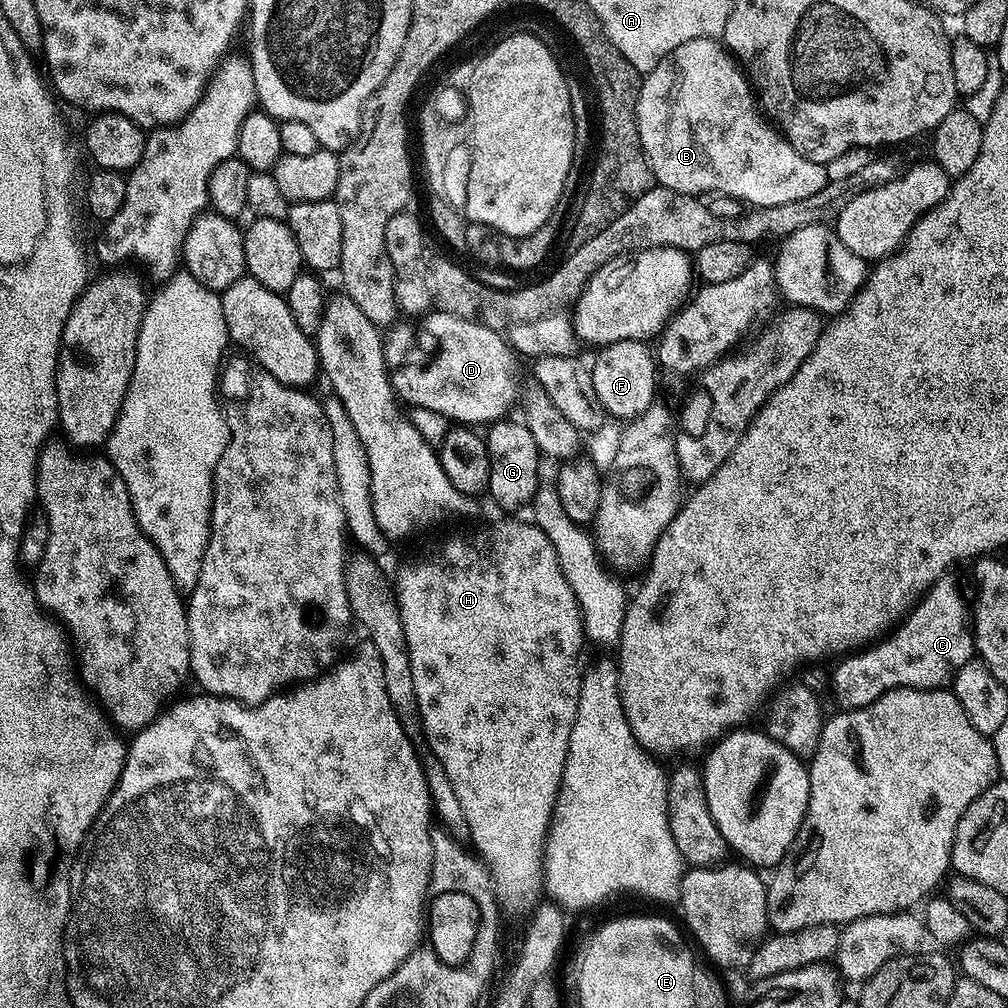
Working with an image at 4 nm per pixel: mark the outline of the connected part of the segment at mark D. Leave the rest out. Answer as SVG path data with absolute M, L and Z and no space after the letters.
M439 310L429 311L419 324L420 333L416 333L403 322L397 323L384 340L393 393L405 405L434 410L460 426L488 426L505 419L520 392L518 356L507 339L495 328Z

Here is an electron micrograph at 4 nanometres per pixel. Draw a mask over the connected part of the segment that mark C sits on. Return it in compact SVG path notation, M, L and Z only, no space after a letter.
M945 574L916 601L895 630L845 655L832 672L836 708L865 708L895 688L942 688L974 656L974 637L966 623L966 596Z

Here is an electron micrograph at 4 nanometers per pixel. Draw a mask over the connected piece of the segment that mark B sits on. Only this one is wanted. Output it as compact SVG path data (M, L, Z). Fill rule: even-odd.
M716 38L682 42L678 50L662 58L662 62L643 77L636 125L655 183L687 196L719 194L732 196L748 206L769 208L782 202L798 202L798 198L810 198L810 194L818 194L818 190L829 182L823 164L802 158L802 154L798 154L769 123L744 69Z

